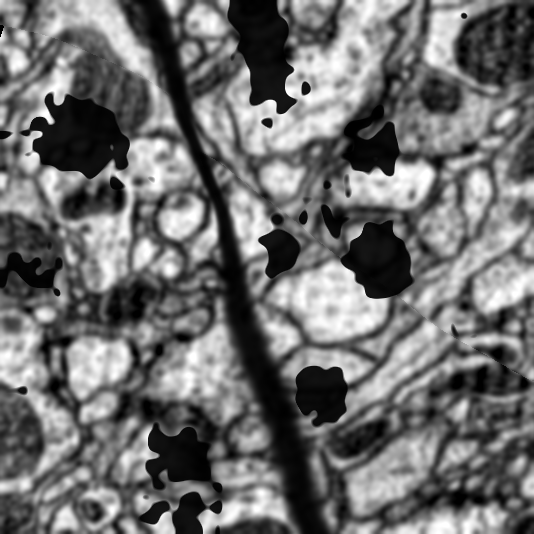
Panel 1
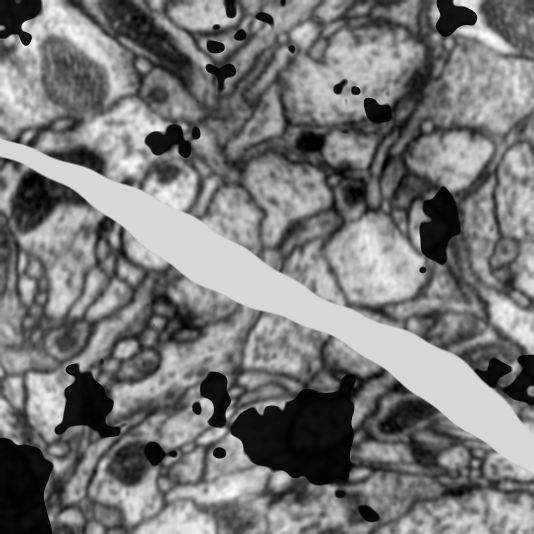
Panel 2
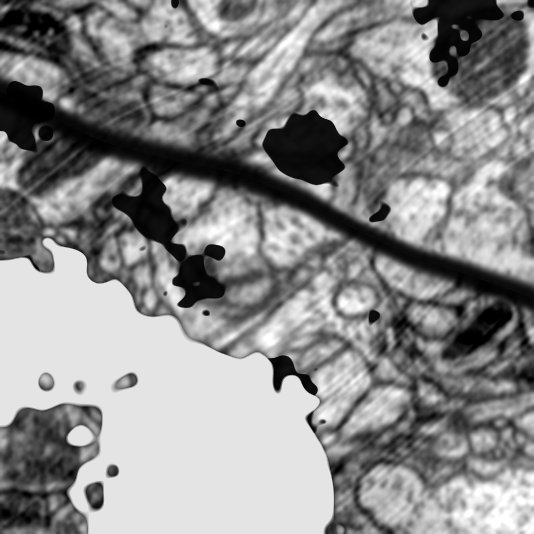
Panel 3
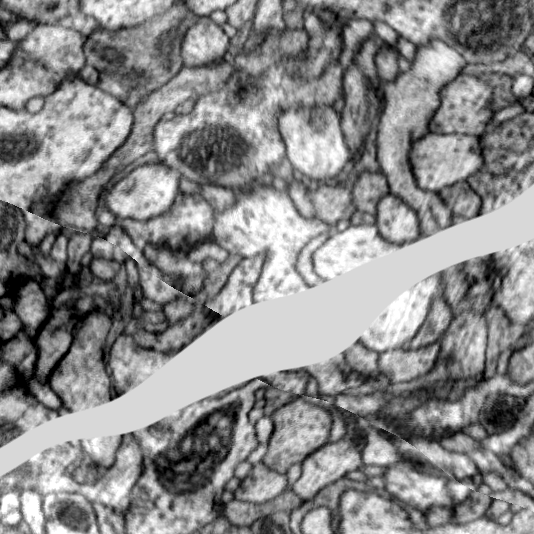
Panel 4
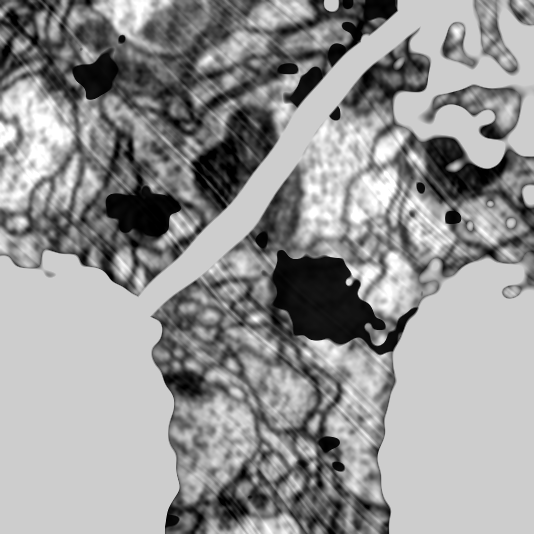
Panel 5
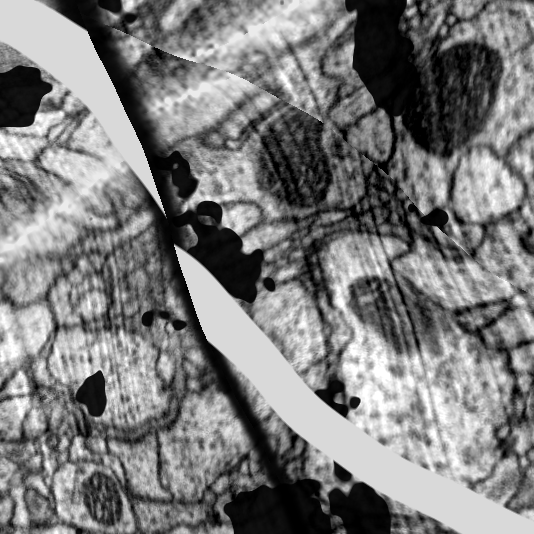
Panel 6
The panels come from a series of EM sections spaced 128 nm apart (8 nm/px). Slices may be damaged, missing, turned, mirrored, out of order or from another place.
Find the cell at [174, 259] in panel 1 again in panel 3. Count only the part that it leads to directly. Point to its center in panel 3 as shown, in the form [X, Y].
[134, 246]

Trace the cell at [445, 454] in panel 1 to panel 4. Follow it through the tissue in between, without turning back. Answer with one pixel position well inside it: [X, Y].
[480, 500]

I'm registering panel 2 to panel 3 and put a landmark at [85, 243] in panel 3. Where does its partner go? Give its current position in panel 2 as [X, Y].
[53, 288]

